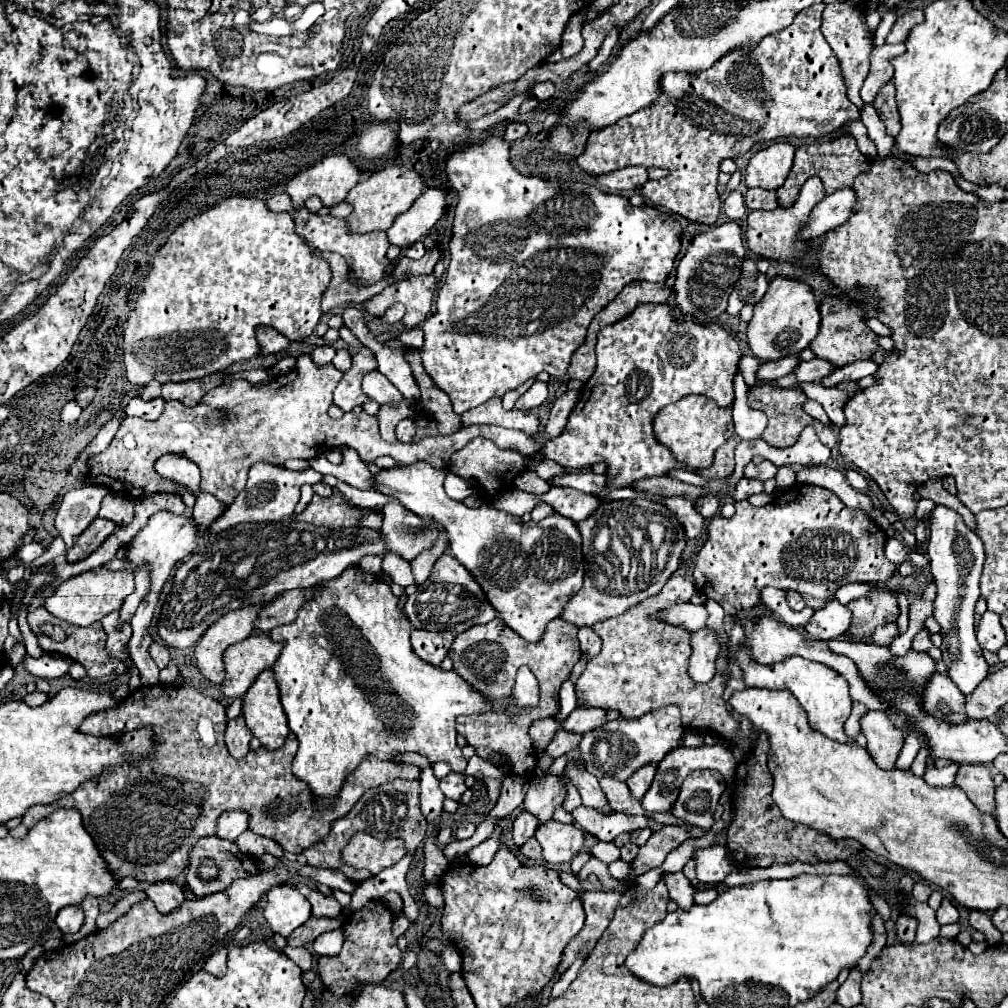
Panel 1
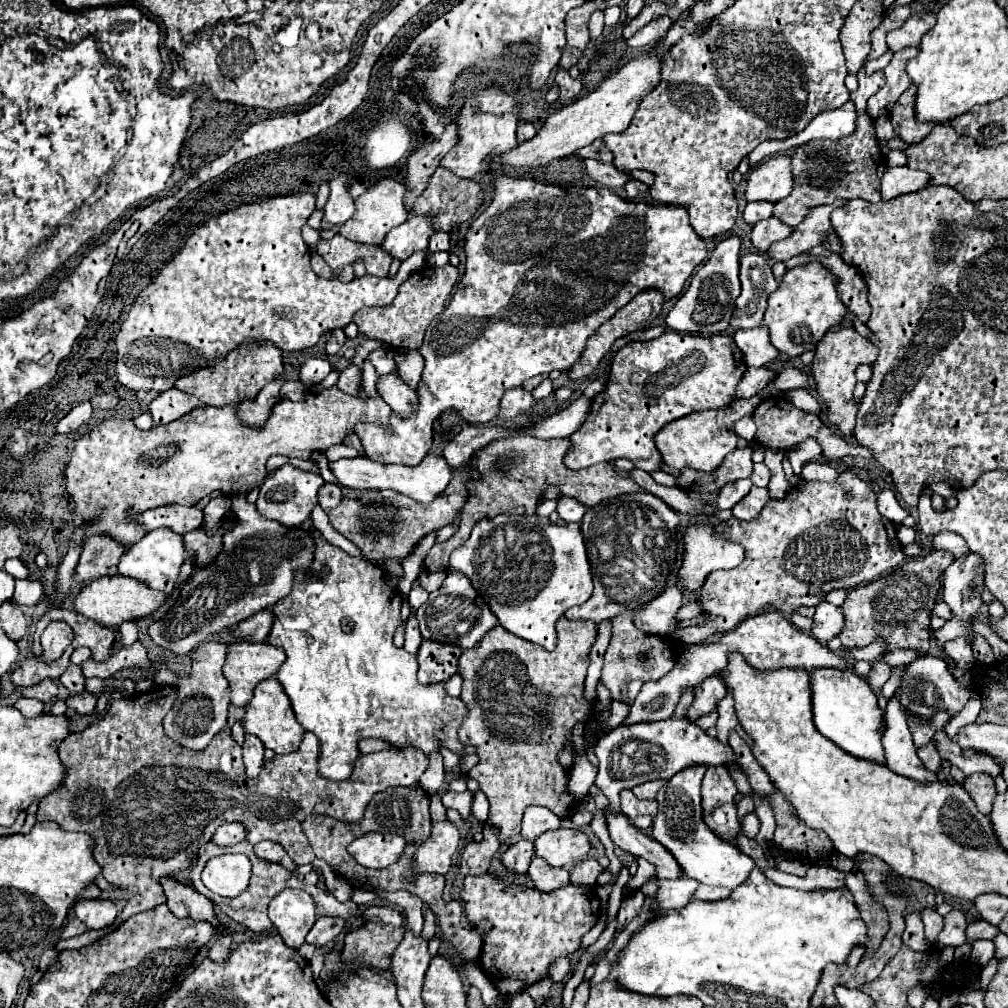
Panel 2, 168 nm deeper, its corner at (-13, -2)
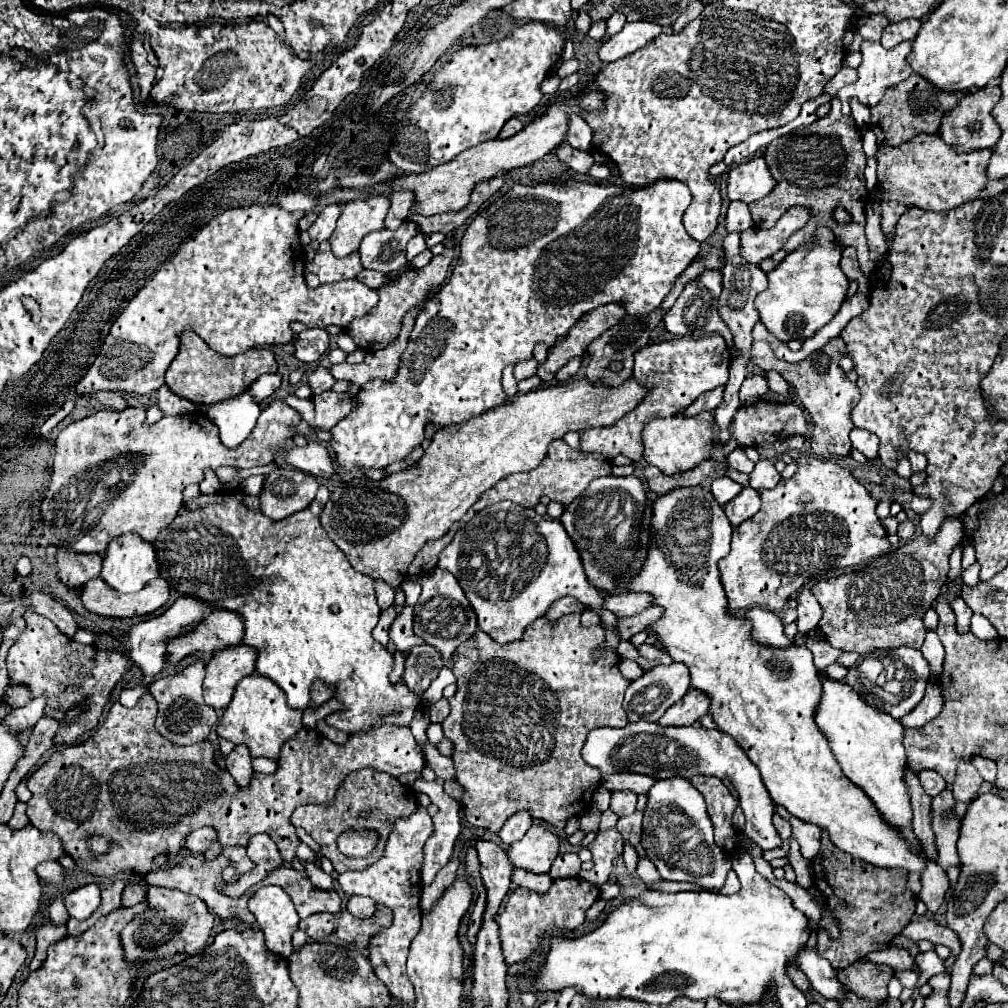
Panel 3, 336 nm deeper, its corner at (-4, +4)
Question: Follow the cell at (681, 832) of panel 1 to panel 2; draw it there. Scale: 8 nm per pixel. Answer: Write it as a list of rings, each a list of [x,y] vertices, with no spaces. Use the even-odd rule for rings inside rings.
[[[639,857],[638,860],[638,868],[636,870],[636,874],[634,874],[634,878],[630,880],[630,888],[628,888],[628,892],[634,892],[634,890],[638,890],[638,888],[642,888],[642,884],[656,872],[654,865],[648,862],[648,860]]]

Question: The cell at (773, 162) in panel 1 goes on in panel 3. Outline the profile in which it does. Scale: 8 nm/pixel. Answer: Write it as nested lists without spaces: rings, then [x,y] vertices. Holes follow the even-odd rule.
[[[759,156],[731,168],[727,176],[727,198],[751,204],[773,192],[775,186],[765,158]]]

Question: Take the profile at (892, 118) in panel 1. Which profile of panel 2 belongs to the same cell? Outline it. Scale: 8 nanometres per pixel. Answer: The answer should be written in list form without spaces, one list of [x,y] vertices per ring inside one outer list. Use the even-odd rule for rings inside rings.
[[[912,84],[896,102],[896,106],[890,112],[890,122],[894,126],[894,132],[906,142],[906,144],[918,144],[922,142],[930,130],[932,124],[922,124],[914,116],[914,100],[916,100],[916,86]]]

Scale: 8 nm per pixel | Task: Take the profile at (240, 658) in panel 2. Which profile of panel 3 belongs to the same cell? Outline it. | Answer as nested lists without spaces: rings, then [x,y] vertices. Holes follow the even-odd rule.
[[[237,644],[215,652],[207,664],[203,682],[205,702],[213,708],[225,708],[241,678],[255,672],[257,650],[247,644]]]

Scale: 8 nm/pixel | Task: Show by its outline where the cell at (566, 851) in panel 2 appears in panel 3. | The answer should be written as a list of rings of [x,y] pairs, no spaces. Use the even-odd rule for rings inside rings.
[[[533,824],[527,834],[509,846],[509,858],[517,868],[531,872],[549,872],[553,860],[559,854],[561,838],[545,824]]]

